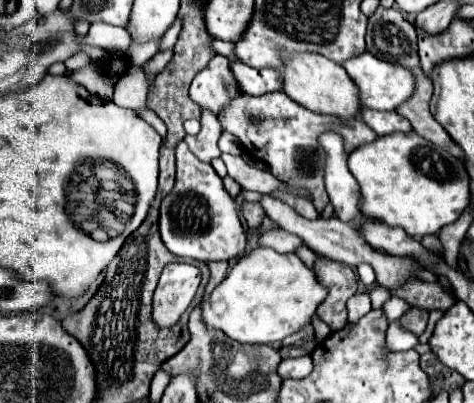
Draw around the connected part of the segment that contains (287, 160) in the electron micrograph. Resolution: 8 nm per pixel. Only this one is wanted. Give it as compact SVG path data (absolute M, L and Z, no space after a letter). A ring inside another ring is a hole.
M282 91L266 93L260 97L248 97L240 95L228 101L228 105L218 113L218 121L224 131L236 135L248 153L256 153L256 159L266 161L268 167L272 167L272 175L276 175L280 181L288 185L306 187L312 193L312 203L318 207L318 211L324 209L324 179L322 179L322 151L318 151L318 135L322 131L342 131L342 137L346 139L346 151L350 153L354 145L370 143L378 135L362 123L362 119L340 119L334 115L322 115L314 113L298 103L294 103L290 97L286 97ZM250 119L258 119L260 127L254 127Z

